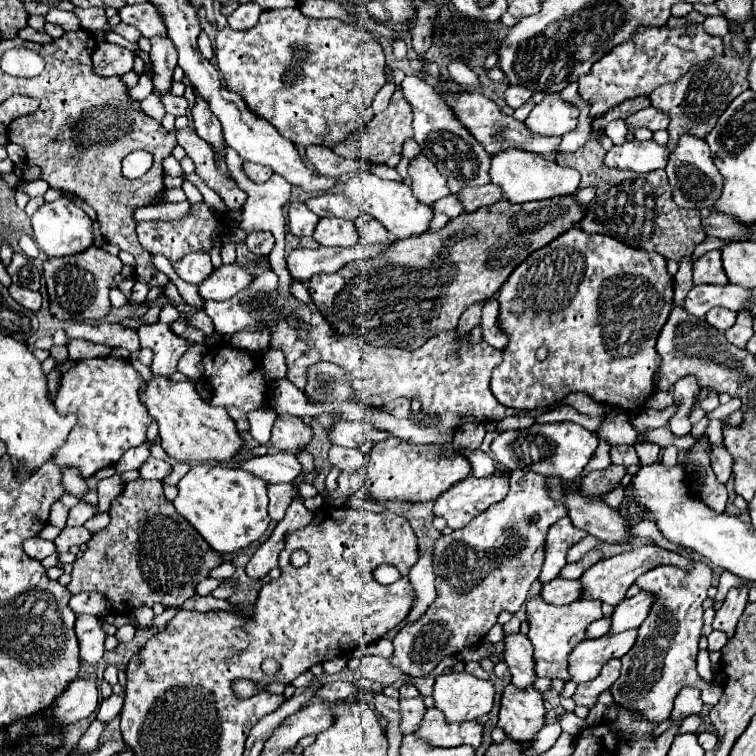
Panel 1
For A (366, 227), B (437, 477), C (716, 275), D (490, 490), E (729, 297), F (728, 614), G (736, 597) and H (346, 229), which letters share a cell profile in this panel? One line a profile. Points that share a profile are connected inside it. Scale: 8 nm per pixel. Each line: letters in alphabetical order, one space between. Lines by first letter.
A
B
C
D
E
F G
H

